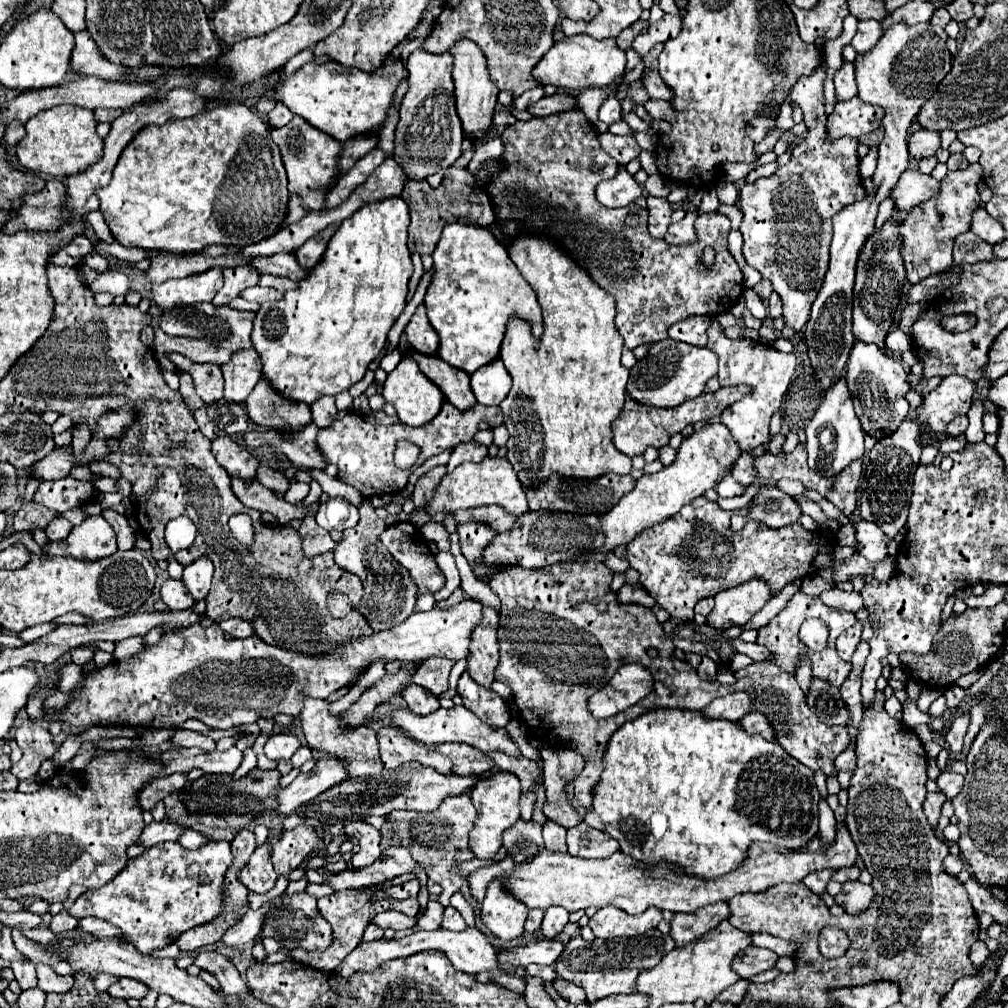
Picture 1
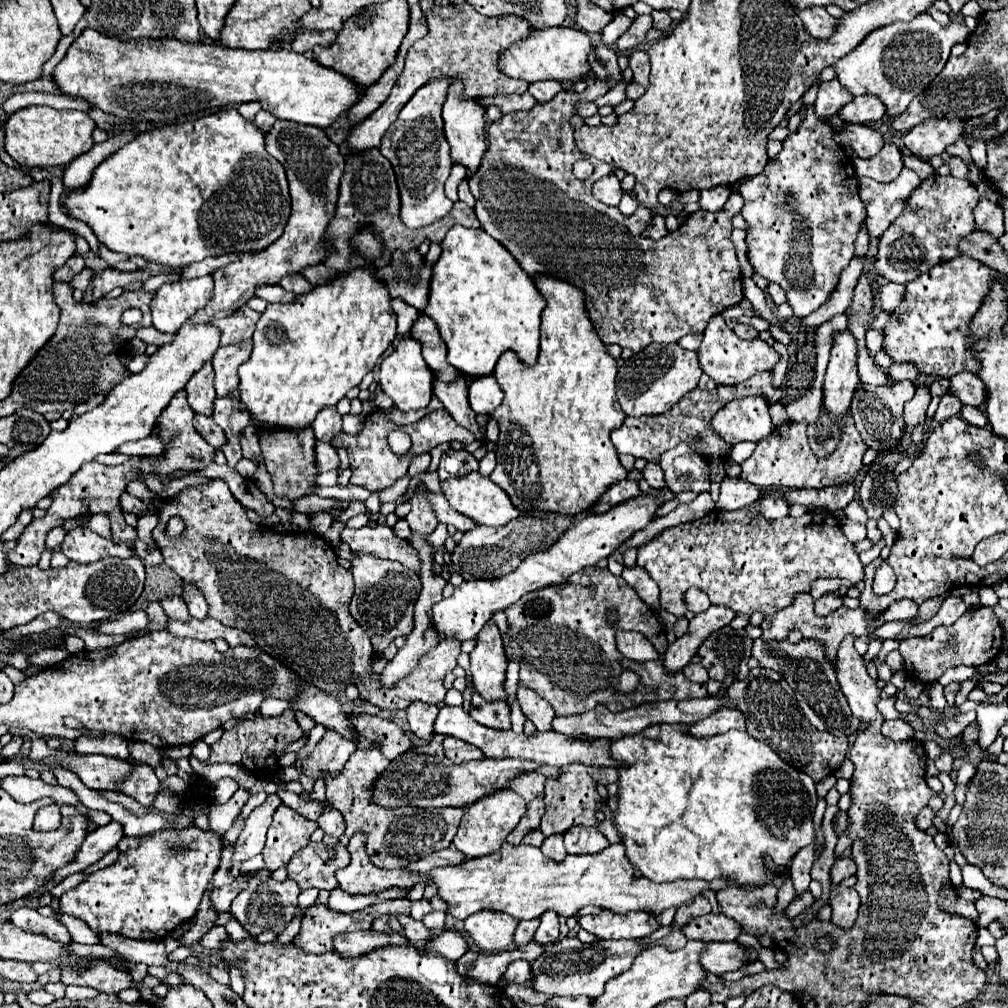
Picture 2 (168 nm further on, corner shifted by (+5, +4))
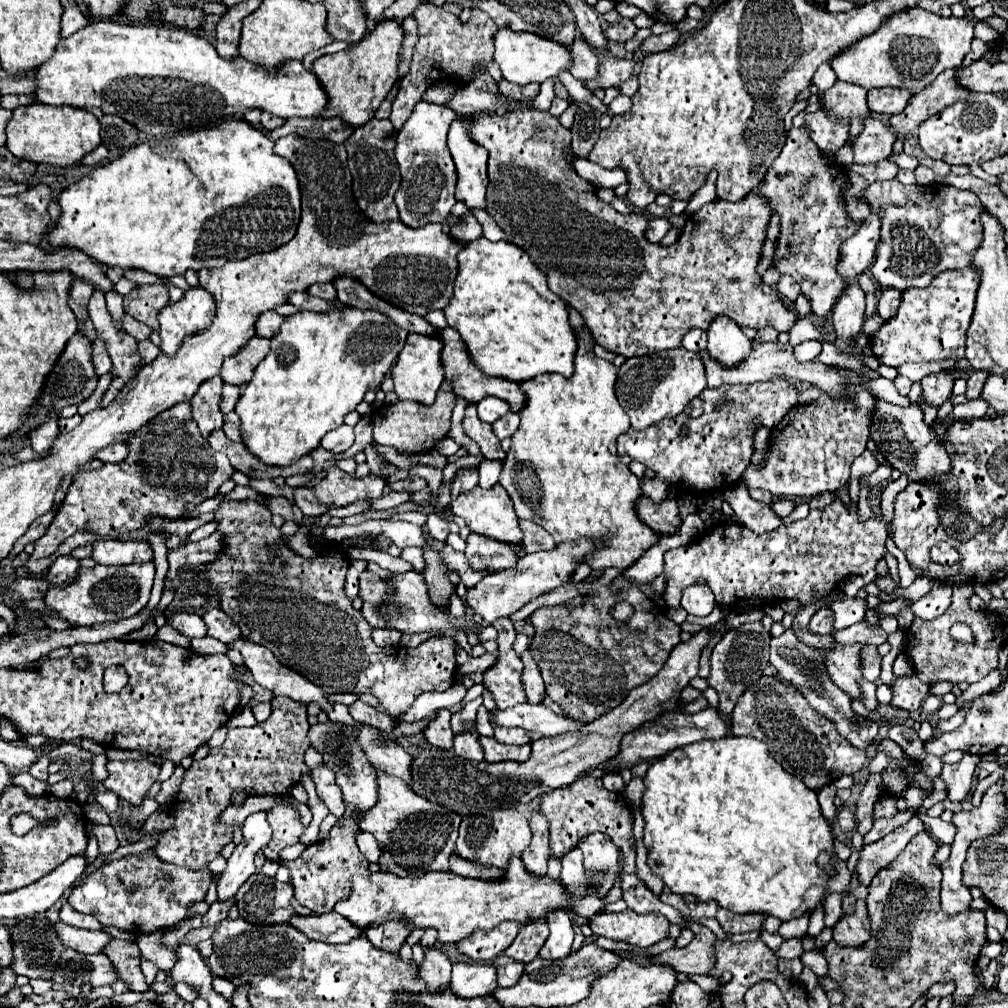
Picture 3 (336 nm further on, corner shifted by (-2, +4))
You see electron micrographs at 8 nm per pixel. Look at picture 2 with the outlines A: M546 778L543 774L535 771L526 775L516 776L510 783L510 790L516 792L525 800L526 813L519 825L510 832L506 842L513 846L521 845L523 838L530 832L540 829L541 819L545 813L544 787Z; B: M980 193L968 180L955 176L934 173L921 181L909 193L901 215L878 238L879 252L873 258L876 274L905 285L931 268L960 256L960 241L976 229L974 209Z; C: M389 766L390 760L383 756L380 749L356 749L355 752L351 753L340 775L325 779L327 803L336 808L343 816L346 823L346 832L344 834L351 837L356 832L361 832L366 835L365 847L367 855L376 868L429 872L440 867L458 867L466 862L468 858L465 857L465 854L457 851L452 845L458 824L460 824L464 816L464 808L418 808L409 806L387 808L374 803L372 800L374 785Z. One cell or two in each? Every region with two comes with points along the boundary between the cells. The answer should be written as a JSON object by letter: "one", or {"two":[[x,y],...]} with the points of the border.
{"A":"one","B":"one","C":{"two":[[451,845],[412,861],[406,868]]}}

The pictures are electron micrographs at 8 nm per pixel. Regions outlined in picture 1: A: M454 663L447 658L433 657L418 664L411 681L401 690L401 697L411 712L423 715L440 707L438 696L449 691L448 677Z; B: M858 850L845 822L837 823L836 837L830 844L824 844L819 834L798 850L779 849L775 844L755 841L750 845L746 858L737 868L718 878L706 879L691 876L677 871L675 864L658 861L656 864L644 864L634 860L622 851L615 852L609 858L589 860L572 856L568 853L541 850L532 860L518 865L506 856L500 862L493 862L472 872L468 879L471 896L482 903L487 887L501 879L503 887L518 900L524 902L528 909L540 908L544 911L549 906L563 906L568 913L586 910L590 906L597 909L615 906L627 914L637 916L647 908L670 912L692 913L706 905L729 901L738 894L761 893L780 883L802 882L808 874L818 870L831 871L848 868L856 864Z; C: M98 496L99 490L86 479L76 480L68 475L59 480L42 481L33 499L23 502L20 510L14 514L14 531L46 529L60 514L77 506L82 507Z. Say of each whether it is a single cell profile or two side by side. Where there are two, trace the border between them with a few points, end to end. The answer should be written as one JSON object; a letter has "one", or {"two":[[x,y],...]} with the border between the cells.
{"A":{"two":[[410,681],[425,687],[437,697]]},"B":"one","C":{"two":[[32,499],[46,505],[59,514]]}}

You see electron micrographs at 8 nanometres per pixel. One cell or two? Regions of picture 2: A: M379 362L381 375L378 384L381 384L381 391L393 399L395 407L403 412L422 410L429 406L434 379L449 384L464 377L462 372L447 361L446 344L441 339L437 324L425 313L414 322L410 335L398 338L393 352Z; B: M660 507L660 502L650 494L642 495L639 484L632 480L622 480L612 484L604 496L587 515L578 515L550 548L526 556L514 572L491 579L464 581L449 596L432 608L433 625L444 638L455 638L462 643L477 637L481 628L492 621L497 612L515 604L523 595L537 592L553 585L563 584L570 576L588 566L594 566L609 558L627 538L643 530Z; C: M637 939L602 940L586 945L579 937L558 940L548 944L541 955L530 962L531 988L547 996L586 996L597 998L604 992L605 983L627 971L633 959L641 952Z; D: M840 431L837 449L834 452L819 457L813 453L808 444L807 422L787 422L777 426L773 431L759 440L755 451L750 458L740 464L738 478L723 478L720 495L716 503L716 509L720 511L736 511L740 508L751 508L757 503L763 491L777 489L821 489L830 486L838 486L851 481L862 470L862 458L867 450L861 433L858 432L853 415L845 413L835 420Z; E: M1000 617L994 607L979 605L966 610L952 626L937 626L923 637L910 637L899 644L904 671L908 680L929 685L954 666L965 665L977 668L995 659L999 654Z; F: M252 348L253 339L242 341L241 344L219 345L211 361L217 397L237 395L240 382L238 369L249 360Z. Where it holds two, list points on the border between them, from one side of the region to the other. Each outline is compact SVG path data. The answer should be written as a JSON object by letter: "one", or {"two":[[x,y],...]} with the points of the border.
{"A":{"two":[[410,336],[419,342],[422,358],[435,378]]},"B":{"two":[[641,495],[639,494],[633,499],[627,499],[602,513],[591,512]]},"C":"one","D":{"two":[[738,478],[752,483],[762,491]]},"E":"one","F":"one"}

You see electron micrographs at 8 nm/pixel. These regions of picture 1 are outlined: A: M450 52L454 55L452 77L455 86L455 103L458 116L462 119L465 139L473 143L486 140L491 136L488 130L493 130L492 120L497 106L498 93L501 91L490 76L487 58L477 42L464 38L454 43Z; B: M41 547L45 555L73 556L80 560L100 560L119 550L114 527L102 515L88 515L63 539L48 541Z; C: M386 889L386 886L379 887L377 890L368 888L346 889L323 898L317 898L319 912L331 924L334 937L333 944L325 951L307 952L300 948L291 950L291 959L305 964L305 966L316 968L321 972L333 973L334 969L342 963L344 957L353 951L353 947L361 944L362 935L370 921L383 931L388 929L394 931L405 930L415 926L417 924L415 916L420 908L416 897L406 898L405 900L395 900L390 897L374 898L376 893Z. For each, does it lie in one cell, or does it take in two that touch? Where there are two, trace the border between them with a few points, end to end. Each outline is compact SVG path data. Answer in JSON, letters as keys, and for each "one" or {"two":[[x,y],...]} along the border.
{"A":"one","B":"one","C":{"two":[[414,917],[394,909],[386,909],[378,912],[371,920]]}}

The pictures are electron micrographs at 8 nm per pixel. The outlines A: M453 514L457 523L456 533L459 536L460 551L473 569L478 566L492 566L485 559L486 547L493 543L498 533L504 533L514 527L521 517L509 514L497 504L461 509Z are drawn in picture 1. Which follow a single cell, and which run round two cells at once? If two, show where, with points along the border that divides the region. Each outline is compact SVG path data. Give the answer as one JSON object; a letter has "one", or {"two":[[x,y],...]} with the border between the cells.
{"A":{"two":[[457,523],[478,519],[485,521],[498,532]]}}

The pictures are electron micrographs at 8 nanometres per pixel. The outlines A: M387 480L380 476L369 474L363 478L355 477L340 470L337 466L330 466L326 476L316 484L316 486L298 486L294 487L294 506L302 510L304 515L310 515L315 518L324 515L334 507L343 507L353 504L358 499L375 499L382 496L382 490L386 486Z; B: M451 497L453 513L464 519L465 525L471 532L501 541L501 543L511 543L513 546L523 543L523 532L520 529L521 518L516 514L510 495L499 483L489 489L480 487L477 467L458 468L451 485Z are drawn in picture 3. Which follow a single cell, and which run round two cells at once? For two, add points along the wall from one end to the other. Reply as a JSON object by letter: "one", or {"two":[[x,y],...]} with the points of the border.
{"A":"one","B":{"two":[[478,485],[476,484],[471,489],[462,491],[452,498]]}}

